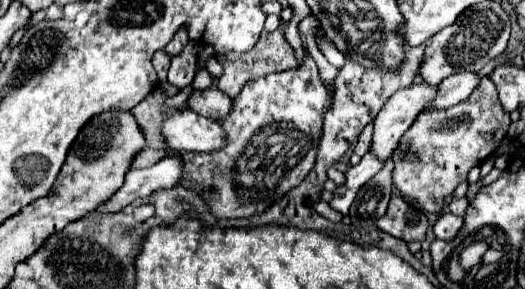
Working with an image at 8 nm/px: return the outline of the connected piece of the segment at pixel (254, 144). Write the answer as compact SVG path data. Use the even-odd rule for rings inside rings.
M306 55L304 65L298 69L270 73L266 77L248 81L248 85L242 87L238 97L232 99L232 111L226 117L218 119L226 135L226 145L210 153L178 151L178 157L182 157L184 165L182 183L178 185L194 189L200 197L204 197L210 213L216 219L244 219L256 213L264 213L290 189L300 185L302 179L308 175L308 171L312 169L320 145L320 129L324 113L330 109L330 99L332 97L324 81L320 79L318 67L310 55Z

